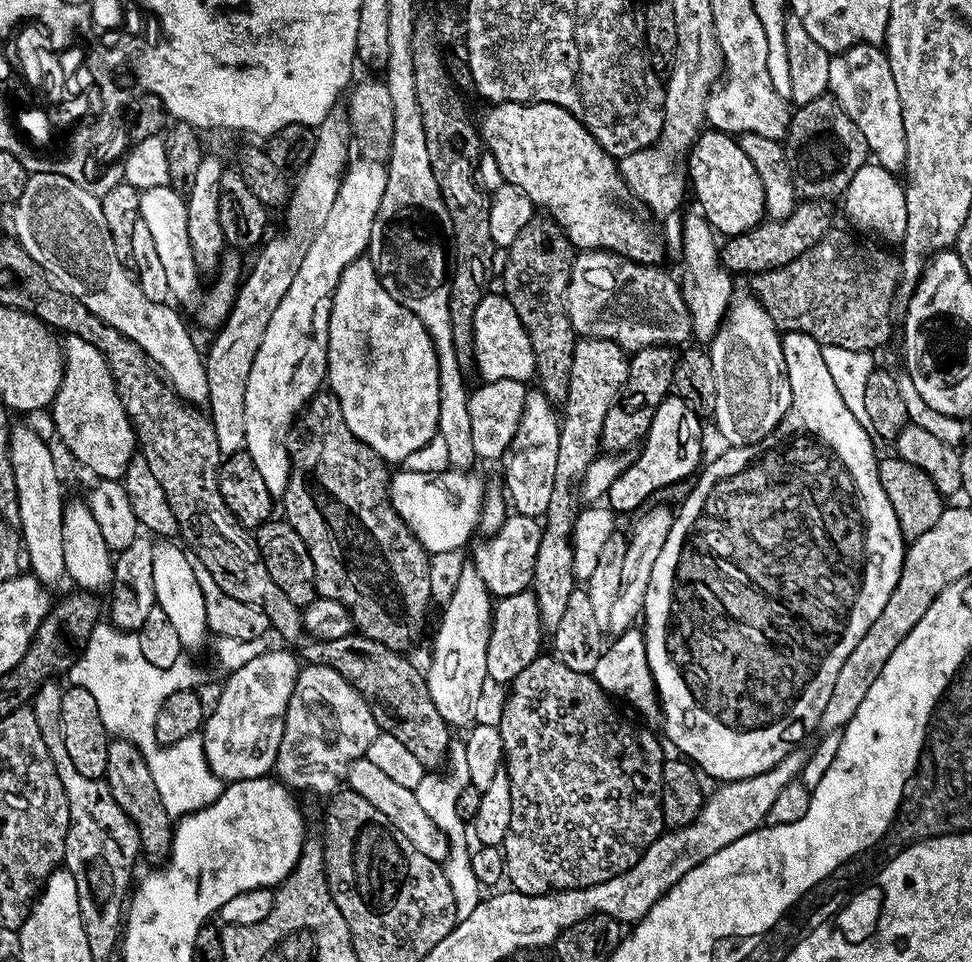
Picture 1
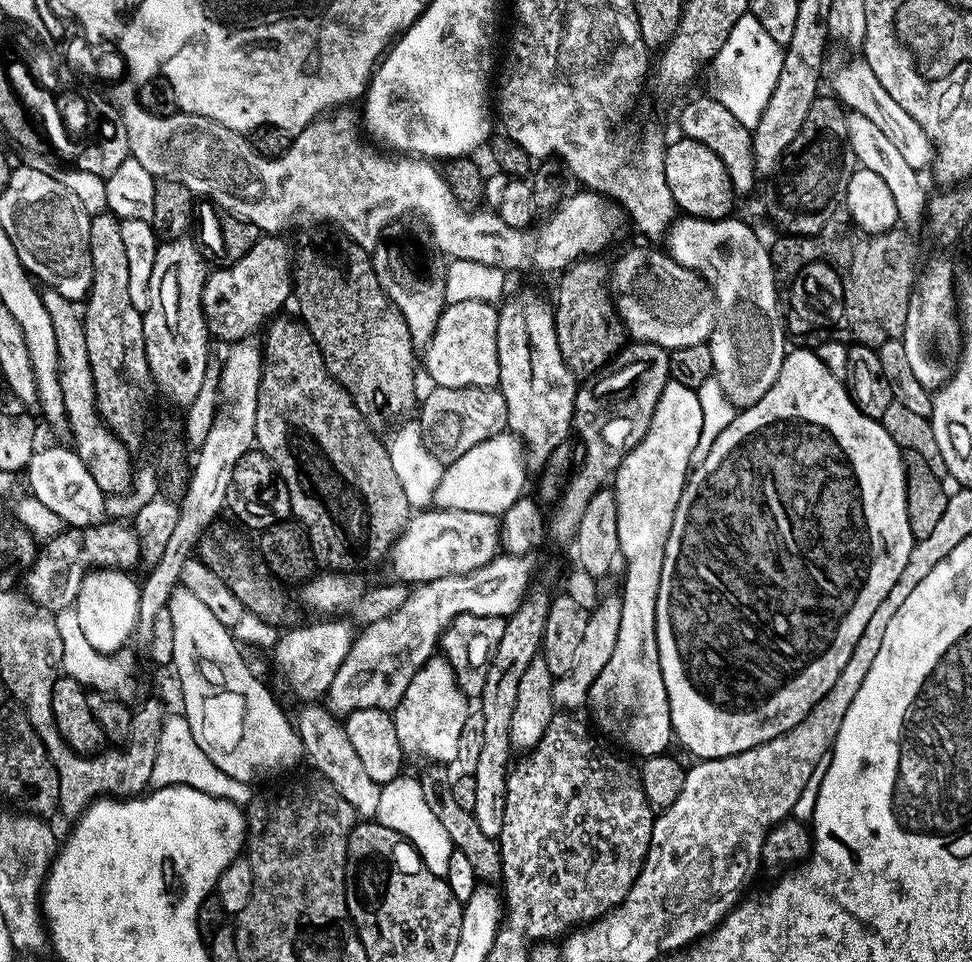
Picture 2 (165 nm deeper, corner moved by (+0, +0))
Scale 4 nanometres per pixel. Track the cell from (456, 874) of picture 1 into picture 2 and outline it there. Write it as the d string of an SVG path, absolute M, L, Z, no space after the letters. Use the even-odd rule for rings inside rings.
M401 774L381 785L375 817L377 823L395 830L396 833L402 834L411 842L432 874L447 877L454 849L450 842L450 836L443 829L442 822L439 822L438 818L431 813L417 777Z

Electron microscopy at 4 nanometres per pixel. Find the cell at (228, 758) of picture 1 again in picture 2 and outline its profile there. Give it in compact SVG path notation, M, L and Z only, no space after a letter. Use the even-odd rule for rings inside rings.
M324 618L321 624L308 624L305 628L292 626L288 632L279 637L270 656L276 659L276 668L288 679L288 688L300 699L300 702L316 702L327 693L338 666L346 658L354 639L354 628L351 623L343 624L340 618Z

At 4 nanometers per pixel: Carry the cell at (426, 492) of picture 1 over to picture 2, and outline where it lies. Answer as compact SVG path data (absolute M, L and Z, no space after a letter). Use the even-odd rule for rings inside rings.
M507 430L497 432L478 442L478 446L470 446L466 454L445 467L431 503L437 508L470 510L500 518L525 491L524 476L526 477L524 453L519 439Z

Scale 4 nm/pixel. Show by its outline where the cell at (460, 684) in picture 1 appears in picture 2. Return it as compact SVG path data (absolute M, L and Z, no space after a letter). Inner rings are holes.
M444 658L426 661L410 678L406 694L392 712L400 751L405 757L421 756L424 762L435 762L440 766L455 765L458 758L458 737L470 711L470 700L456 681L454 668Z

